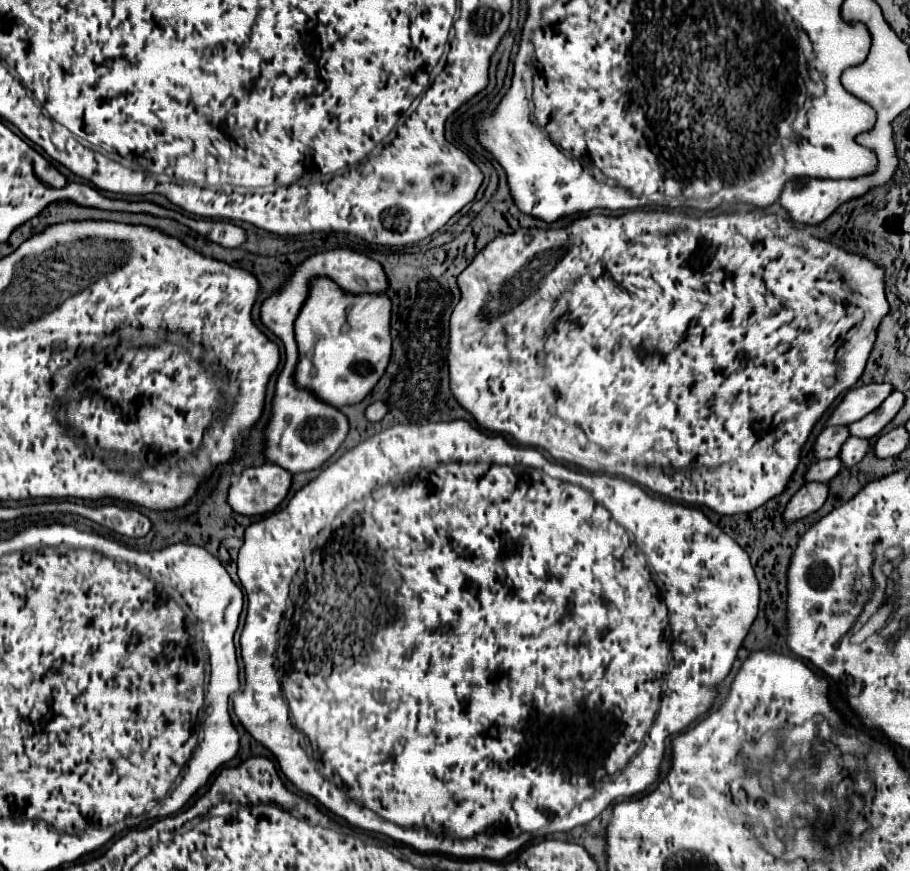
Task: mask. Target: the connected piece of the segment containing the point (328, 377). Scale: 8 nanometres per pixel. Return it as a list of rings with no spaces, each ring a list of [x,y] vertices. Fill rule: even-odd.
[[[328,277],[310,279],[310,293],[294,321],[294,335],[298,345],[298,363],[294,371],[294,383],[300,389],[308,389],[326,405],[344,407],[362,401],[380,375],[386,371],[388,357],[392,353],[390,339],[390,299],[384,293],[348,293]]]

